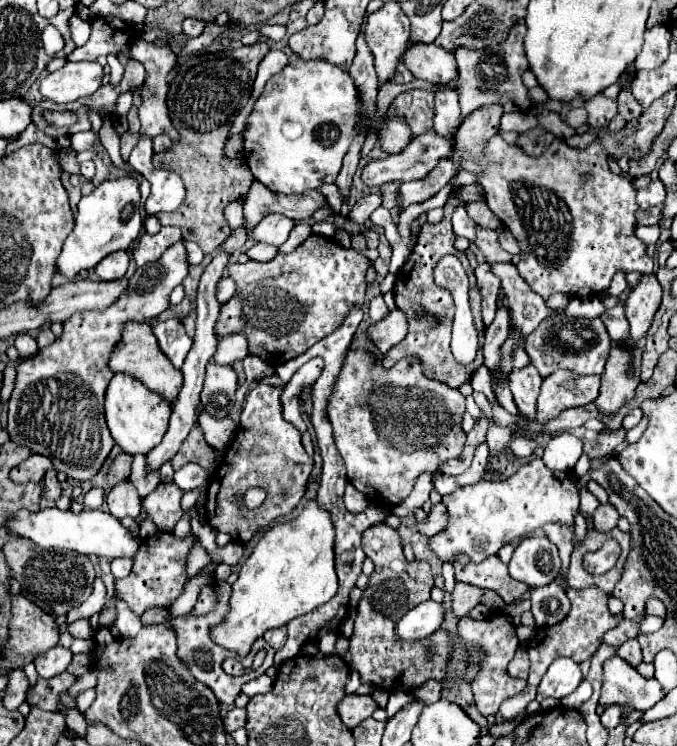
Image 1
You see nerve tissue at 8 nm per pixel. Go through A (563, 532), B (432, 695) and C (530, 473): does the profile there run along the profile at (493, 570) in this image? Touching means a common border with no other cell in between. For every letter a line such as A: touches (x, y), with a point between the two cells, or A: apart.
A: apart
B: apart
C: touches (484, 559)

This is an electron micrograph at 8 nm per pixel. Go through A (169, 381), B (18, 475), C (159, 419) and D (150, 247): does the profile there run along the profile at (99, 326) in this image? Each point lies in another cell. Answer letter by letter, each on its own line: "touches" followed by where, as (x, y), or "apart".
A: touches (119, 342)
B: touches (44, 456)
C: touches (103, 411)
D: touches (162, 255)

